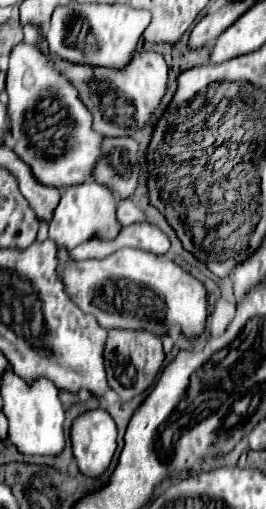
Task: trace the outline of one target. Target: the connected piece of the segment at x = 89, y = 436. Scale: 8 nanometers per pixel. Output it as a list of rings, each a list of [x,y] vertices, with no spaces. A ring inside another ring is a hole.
[[[102,408],[86,410],[72,420],[70,442],[78,468],[88,476],[100,476],[116,450],[116,424]]]

